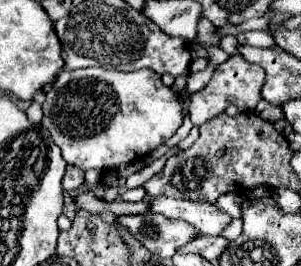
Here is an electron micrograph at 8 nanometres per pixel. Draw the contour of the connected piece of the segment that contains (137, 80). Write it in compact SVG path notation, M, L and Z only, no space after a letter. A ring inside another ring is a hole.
M63 69L57 75L53 89L47 93L43 103L43 125L51 133L53 141L59 145L63 159L81 171L99 169L107 171L123 163L133 163L147 157L159 145L163 145L183 123L181 103L177 93L163 85L161 75L151 69L141 69L133 73L119 73L107 69Z

